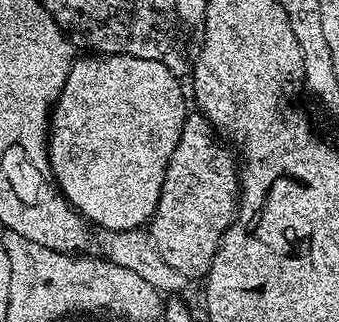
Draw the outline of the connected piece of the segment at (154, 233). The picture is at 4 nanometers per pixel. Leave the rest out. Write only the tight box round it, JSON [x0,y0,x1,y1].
[148,112,240,279]

